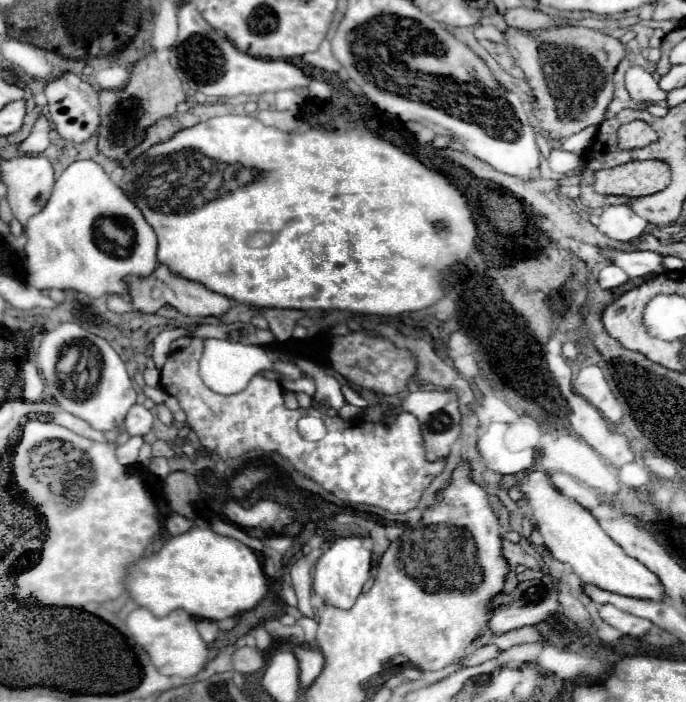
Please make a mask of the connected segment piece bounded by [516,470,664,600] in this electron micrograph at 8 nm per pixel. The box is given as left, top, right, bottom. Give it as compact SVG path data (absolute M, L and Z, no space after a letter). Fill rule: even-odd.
M528 470L526 476L516 482L516 488L522 492L526 504L532 510L534 524L544 536L544 546L552 554L552 558L566 562L572 566L574 574L578 574L584 582L594 584L602 590L632 596L632 598L648 598L648 600L664 600L664 588L658 578L644 568L638 560L630 558L598 524L598 520L590 514L574 498L560 492L542 470Z

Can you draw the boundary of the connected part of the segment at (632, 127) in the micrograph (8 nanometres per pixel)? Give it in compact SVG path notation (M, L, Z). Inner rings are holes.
M636 120L636 122L630 122L628 126L622 126L618 130L618 142L620 142L620 148L642 148L642 146L648 146L650 142L656 140L656 132L642 120Z

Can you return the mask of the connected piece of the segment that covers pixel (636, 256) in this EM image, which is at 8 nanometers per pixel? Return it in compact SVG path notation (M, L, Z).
M600 248L600 252L606 260L620 266L630 278L666 272L664 266L660 264L660 254L656 254L656 252L648 252L648 250L646 252L640 252L640 250L622 252L622 250L614 250L614 248Z

